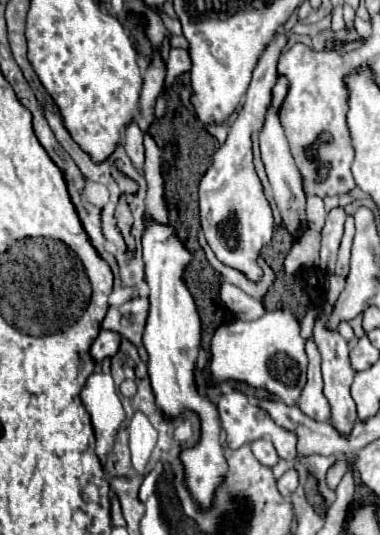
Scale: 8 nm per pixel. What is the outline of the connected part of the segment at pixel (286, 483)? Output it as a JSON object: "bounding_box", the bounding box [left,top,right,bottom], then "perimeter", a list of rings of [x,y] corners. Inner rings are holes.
{"bounding_box":[277,469,299,499],"perimeter":[[[297,469],[285,471],[283,477],[277,481],[277,487],[279,487],[281,495],[285,495],[289,499],[293,495],[293,491],[299,487],[299,471]]]}

